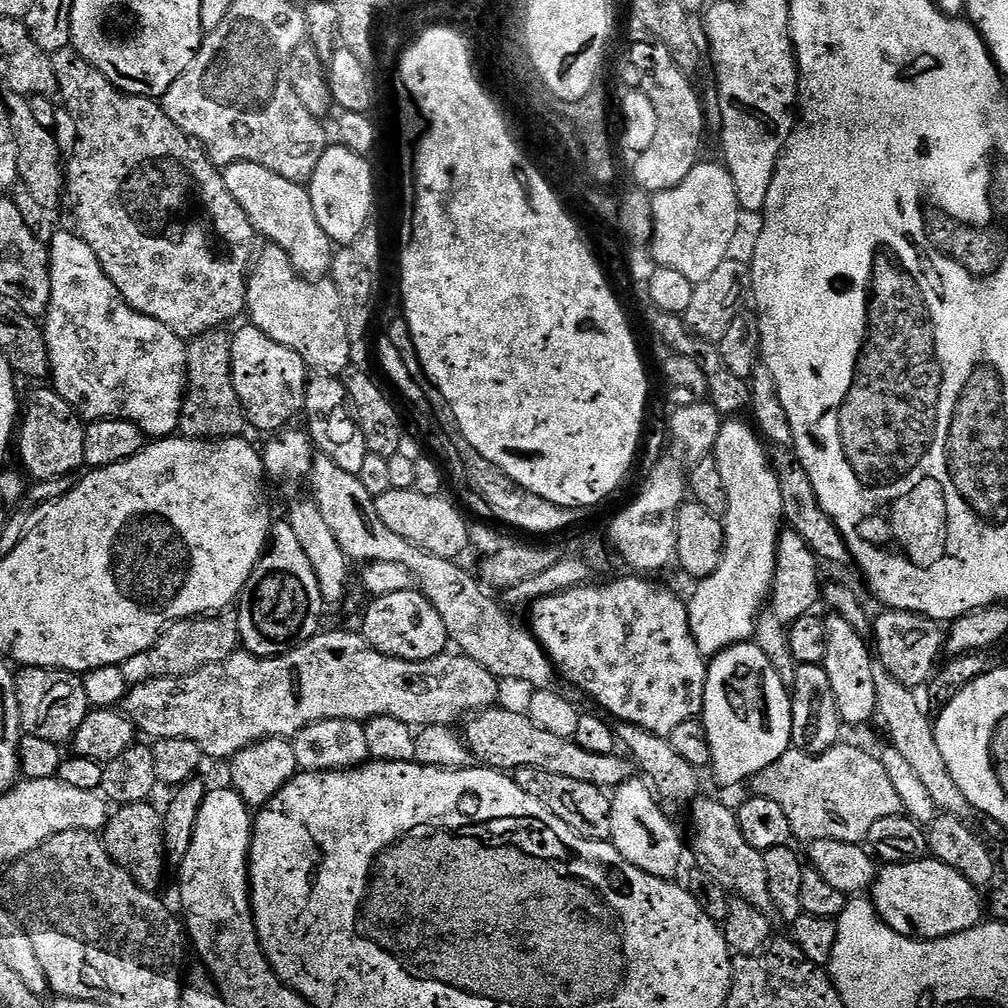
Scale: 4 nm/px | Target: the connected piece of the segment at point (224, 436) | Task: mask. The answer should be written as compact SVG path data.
M209 330L192 337L188 349L188 386L184 393L184 408L180 412L179 435L189 440L231 440L245 435L244 407L234 390L232 377L232 337L224 330Z

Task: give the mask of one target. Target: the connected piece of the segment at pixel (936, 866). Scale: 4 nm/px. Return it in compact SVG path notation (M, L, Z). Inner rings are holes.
M921 858L903 862L888 862L876 873L876 879L870 889L870 903L876 909L876 915L888 927L900 936L910 936L918 940L941 940L943 936L953 936L956 932L965 932L981 923L982 896L979 896L977 885L970 883L958 870L950 870L935 858Z

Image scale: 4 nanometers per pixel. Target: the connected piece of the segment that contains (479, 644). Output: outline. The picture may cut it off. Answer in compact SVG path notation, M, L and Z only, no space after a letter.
M316 454L312 458L311 480L311 495L318 510L322 510L322 518L334 533L334 542L338 542L349 561L368 560L369 565L394 562L409 568L419 591L424 593L434 610L444 616L449 637L460 647L457 649L490 670L497 680L521 680L532 690L555 685L555 680L558 680L556 667L531 631L527 627L519 628L494 601L487 600L480 593L481 585L477 577L459 568L456 560L444 560L441 556L424 552L407 538L398 538L398 534L386 530L386 522L378 518L375 499L366 486L362 486L359 476L346 474L346 470L342 470L342 466L334 463L329 456Z

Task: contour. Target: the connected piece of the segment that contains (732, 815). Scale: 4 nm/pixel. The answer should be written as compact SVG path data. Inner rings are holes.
M701 795L692 804L692 848L701 869L712 873L723 882L739 899L749 900L760 912L773 911L770 886L766 882L766 862L763 851L755 849L746 842L740 829L737 813L720 800L711 800ZM736 891L736 892L735 892Z

